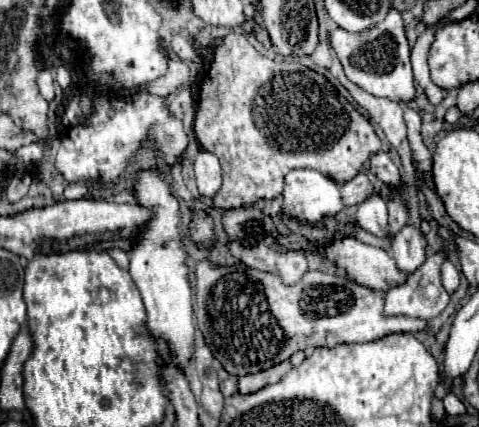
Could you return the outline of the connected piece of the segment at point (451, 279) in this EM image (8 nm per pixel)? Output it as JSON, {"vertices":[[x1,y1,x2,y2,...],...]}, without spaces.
{"vertices":[[444,260,440,270,442,270,442,284,444,284,446,292,452,294,452,292,458,288,458,282,460,282,458,270,456,270,456,266,454,266,450,260]]}

